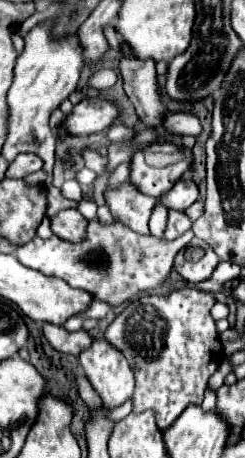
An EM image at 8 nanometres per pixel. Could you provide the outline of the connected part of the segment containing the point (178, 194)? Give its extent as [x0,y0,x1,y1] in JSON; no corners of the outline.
[161,179,199,211]

